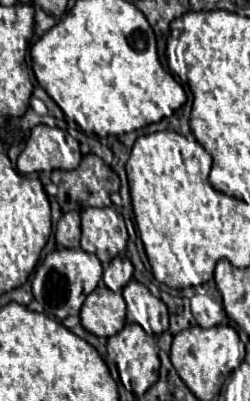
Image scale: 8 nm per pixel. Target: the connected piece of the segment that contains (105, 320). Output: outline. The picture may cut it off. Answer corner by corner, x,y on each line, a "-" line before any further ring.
98,285
86,297
80,319
82,327
96,337
112,337
126,321
126,303
120,293
106,289
106,285

